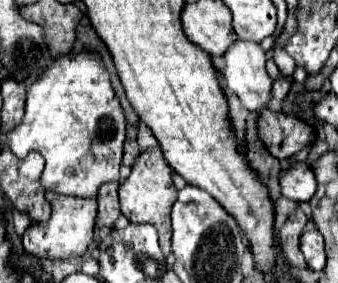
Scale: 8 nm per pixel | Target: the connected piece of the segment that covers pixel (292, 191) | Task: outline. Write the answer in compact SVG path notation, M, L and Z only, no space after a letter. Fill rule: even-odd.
M294 164L290 170L280 174L280 186L282 196L294 202L308 202L316 192L316 176L314 172L304 164Z

